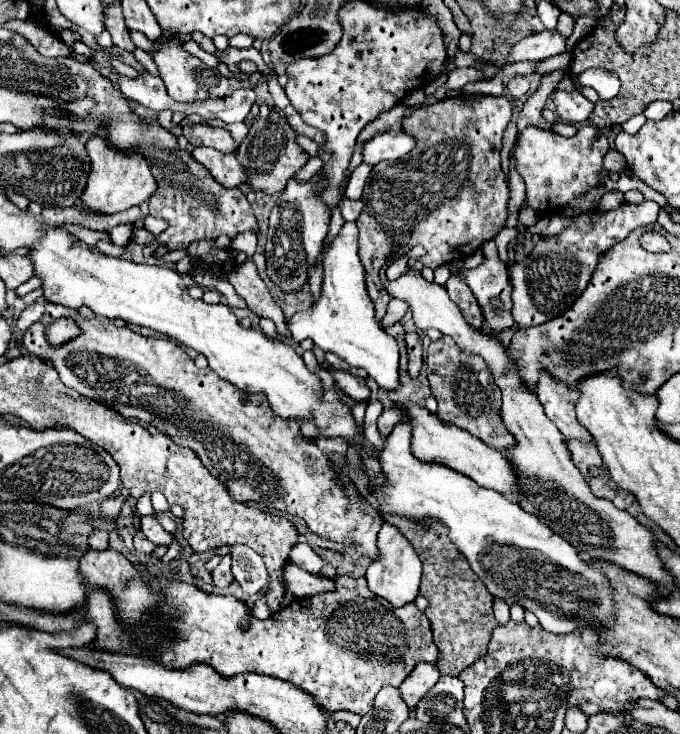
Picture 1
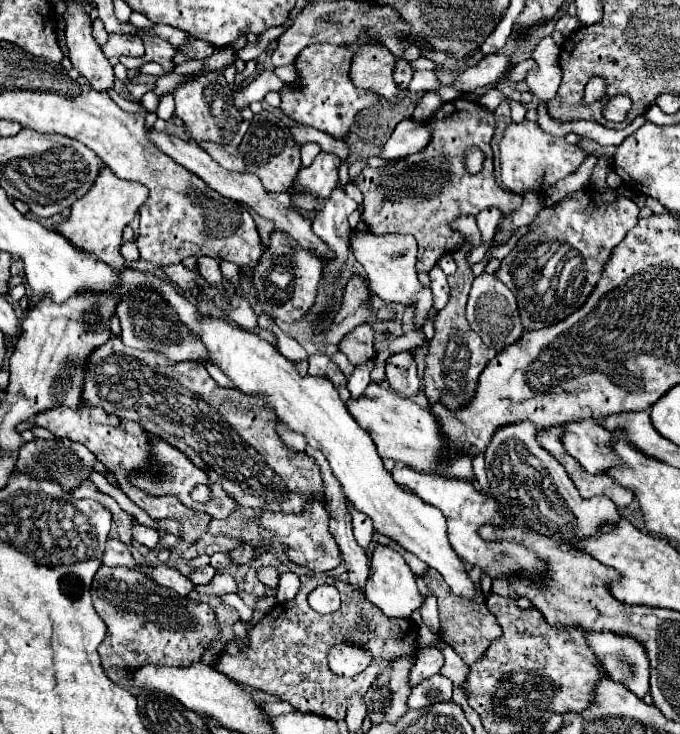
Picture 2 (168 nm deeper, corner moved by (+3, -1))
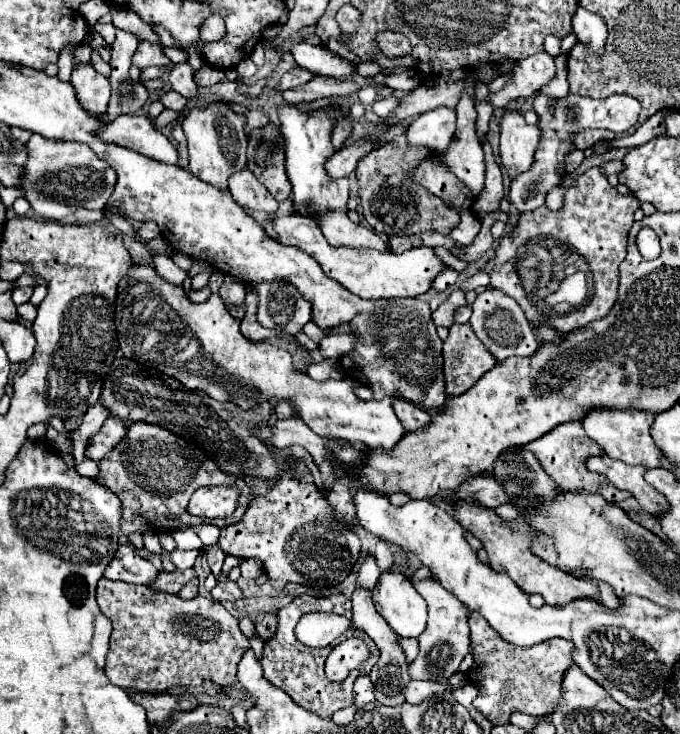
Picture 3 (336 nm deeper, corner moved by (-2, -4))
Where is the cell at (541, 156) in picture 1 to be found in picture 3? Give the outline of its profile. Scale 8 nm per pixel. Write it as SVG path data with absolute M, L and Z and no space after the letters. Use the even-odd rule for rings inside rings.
M505 110L499 120L499 154L509 178L529 170L537 146L539 128L529 126L521 112Z

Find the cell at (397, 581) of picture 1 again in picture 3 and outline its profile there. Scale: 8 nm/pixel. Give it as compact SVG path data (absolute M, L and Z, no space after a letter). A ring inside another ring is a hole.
M401 572L381 574L373 590L373 604L399 638L417 638L425 630L427 604Z

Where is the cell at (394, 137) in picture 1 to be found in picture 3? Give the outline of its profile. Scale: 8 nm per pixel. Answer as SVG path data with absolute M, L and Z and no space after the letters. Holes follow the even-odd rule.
M437 108L421 114L405 132L409 144L425 146L431 152L443 152L455 132L455 110Z

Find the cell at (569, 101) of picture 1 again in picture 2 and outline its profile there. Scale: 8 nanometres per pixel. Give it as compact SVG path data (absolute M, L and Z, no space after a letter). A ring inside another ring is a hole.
M546 35L532 53L532 59L536 59L538 67L526 75L526 83L528 83L528 89L544 103L554 101L558 97L558 87L562 79L558 53L560 53L560 47L552 41L550 35Z

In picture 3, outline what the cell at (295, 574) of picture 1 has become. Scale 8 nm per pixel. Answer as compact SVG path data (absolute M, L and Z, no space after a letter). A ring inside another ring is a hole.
M253 558L243 560L239 568L241 568L241 576L243 576L245 580L255 580L257 576L261 576L261 574L263 574L261 564L257 564L257 560L253 560Z

